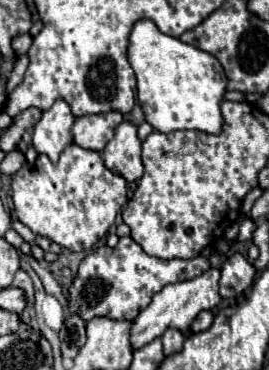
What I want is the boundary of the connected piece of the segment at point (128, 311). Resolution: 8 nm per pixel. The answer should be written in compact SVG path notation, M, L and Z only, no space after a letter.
M121 237L115 247L103 245L81 261L77 277L69 287L69 311L71 315L79 315L85 323L89 323L93 317L133 321L139 311L151 303L151 297L165 285L199 277L207 269L211 269L207 257L195 257L187 261L159 259L147 255L131 237Z

